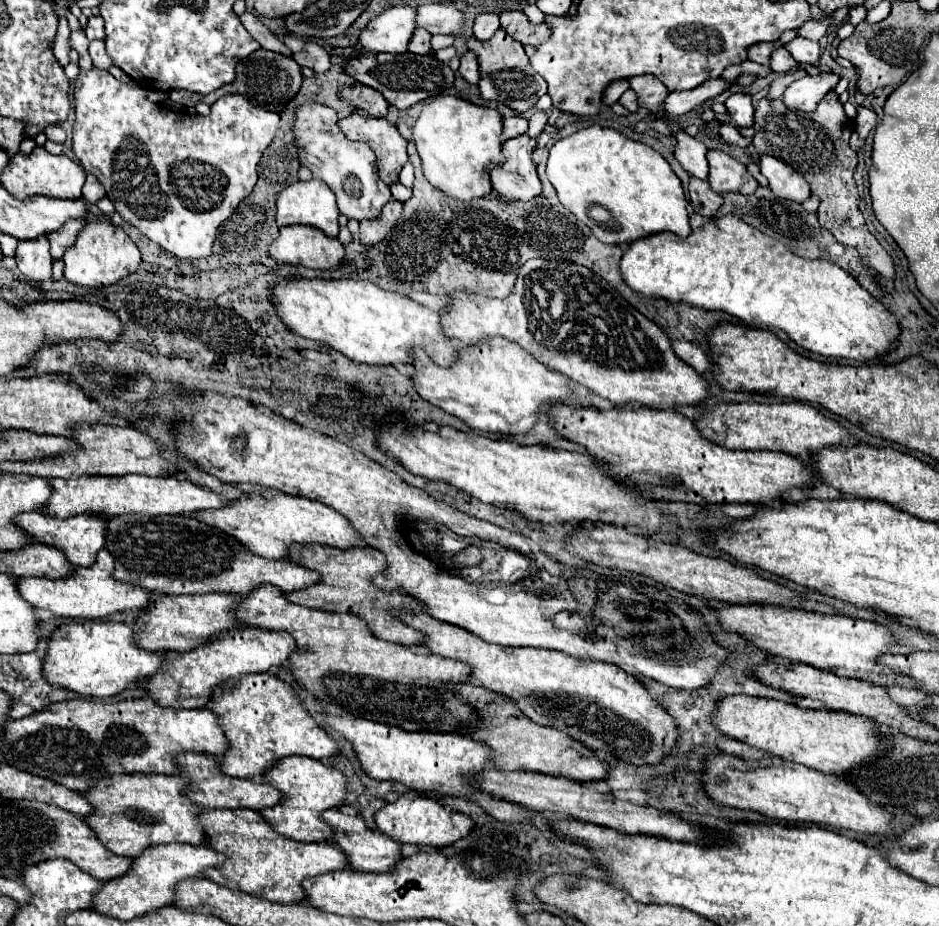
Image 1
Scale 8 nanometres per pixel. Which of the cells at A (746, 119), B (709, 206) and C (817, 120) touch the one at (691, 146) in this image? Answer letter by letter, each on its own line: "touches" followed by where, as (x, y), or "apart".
A: apart
B: touches (698, 178)
C: apart

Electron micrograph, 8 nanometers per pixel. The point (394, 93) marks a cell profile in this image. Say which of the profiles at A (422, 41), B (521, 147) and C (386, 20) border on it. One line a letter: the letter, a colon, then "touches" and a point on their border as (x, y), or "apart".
A: touches (418, 52)
B: apart
C: touches (386, 52)

